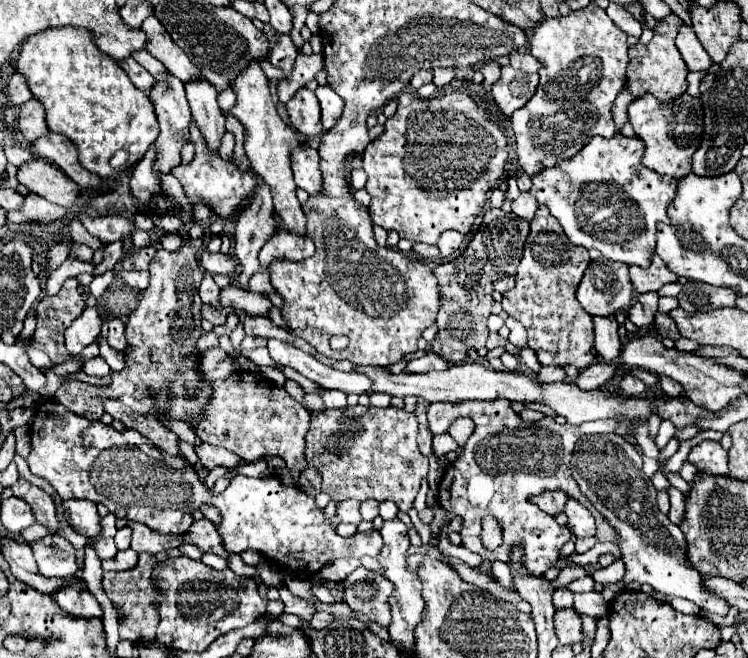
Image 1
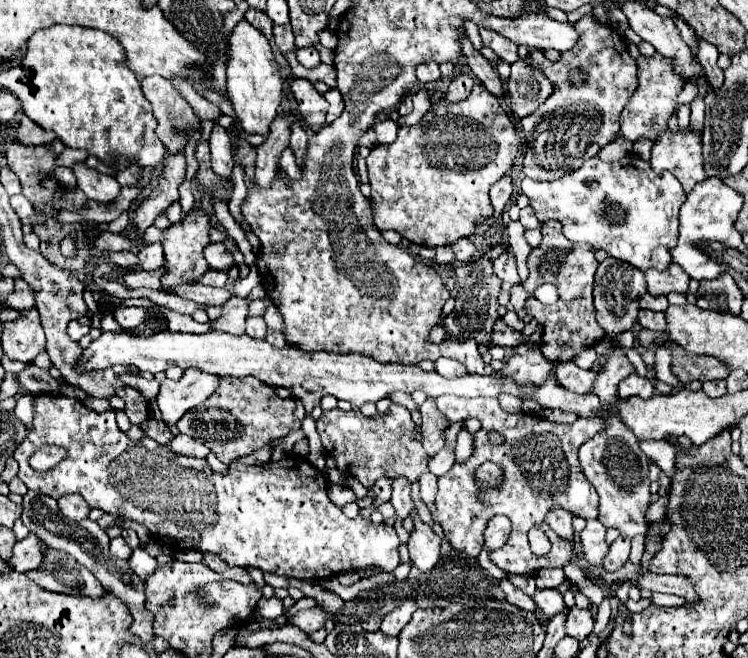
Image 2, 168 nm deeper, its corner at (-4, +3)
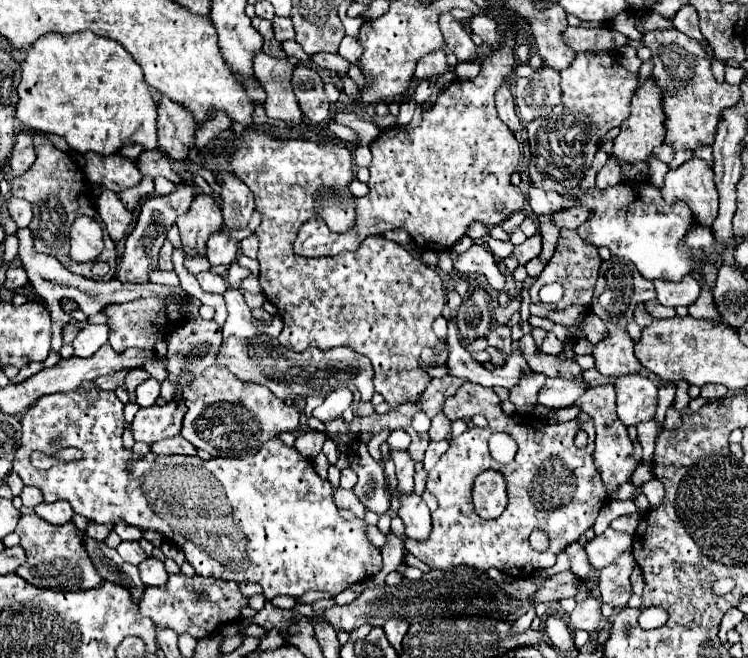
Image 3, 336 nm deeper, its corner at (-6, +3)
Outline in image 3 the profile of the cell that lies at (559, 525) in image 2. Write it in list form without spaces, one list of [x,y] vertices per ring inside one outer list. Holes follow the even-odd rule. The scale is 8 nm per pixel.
[[[574,541],[574,543],[570,543],[570,545],[566,547],[566,553],[568,553],[568,557],[570,557],[570,571],[574,571],[580,579],[582,579],[582,577],[588,579],[592,567],[590,567],[590,563],[588,563],[588,555],[586,555],[584,547],[582,547],[578,541]]]

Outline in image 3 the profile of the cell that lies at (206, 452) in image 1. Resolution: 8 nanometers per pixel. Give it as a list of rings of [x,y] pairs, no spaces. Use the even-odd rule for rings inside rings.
[[[180,435],[152,445],[150,451],[156,455],[196,455],[196,447]]]

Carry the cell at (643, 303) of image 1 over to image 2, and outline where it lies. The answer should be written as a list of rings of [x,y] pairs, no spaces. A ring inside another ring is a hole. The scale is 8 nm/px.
[[[642,295],[642,299],[640,299],[640,307],[642,309],[650,309],[650,311],[666,311],[666,307],[668,307],[668,301],[666,301],[666,297],[654,297],[654,295]]]

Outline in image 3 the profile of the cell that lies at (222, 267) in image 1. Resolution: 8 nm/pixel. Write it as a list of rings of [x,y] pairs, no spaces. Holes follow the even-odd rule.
[[[224,231],[212,235],[206,243],[206,257],[212,265],[230,265],[236,261],[238,243],[236,239],[228,237]]]

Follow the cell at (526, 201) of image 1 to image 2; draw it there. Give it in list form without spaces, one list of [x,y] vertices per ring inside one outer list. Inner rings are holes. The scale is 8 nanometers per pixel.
[[[528,205],[528,207],[524,207],[522,211],[520,211],[520,223],[526,227],[526,229],[540,229],[540,221],[538,221],[538,217],[534,215],[534,209]]]

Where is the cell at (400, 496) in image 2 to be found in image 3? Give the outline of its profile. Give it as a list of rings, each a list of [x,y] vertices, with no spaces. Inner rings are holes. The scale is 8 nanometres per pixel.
[[[390,449],[390,455],[392,455],[392,461],[396,465],[396,477],[398,477],[398,493],[412,493],[414,491],[414,465],[416,461],[410,457],[408,451],[394,451]]]

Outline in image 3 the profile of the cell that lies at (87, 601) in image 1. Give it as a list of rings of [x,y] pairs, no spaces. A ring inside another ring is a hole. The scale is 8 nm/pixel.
[[[34,513],[22,515],[16,533],[20,537],[20,547],[28,553],[26,563],[16,569],[16,575],[20,575],[30,585],[54,591],[82,591],[100,587],[102,579],[94,569],[92,559],[88,559],[84,535],[72,521],[66,525],[48,525]]]

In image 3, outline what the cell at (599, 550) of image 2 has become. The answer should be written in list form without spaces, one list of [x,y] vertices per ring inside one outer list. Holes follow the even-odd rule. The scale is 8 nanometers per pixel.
[[[606,529],[602,535],[586,543],[586,553],[590,559],[590,565],[594,569],[602,569],[606,565],[612,565],[618,555],[628,551],[632,547],[632,535],[630,533],[618,533],[612,529]]]

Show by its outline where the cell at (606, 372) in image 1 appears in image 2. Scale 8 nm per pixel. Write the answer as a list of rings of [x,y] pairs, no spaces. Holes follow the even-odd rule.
[[[572,361],[556,365],[558,383],[564,385],[566,389],[570,389],[570,391],[576,391],[576,393],[588,393],[594,387],[596,375],[598,375],[598,371],[594,371],[594,369],[588,369],[588,371],[580,369]]]

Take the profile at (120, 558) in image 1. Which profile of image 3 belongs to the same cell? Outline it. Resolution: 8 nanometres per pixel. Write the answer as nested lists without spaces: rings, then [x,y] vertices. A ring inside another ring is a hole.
[[[148,557],[146,561],[142,561],[138,565],[138,569],[140,569],[140,579],[146,585],[164,585],[168,581],[168,573],[164,569],[164,563],[154,557]]]

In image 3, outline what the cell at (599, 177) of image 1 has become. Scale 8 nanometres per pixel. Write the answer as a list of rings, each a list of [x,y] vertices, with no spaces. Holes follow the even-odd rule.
[[[618,183],[614,187],[608,187],[606,191],[592,187],[588,193],[580,193],[580,189],[576,187],[570,195],[558,195],[556,191],[542,191],[530,187],[530,205],[536,215],[554,213],[574,197],[578,197],[582,205],[594,211],[594,215],[578,227],[578,235],[582,239],[592,241],[596,247],[608,247],[614,255],[630,259],[640,271],[640,275],[644,275],[644,279],[662,279],[678,283],[684,275],[692,271],[692,253],[688,251],[688,247],[680,247],[680,241],[694,223],[692,211],[686,203],[668,205],[662,199],[660,189],[656,189],[652,183]]]

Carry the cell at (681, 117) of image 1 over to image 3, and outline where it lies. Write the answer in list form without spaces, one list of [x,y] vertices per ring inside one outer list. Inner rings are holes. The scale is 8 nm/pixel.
[[[690,159],[676,171],[668,171],[662,195],[666,203],[684,201],[704,227],[710,227],[718,215],[714,173],[702,159]]]

